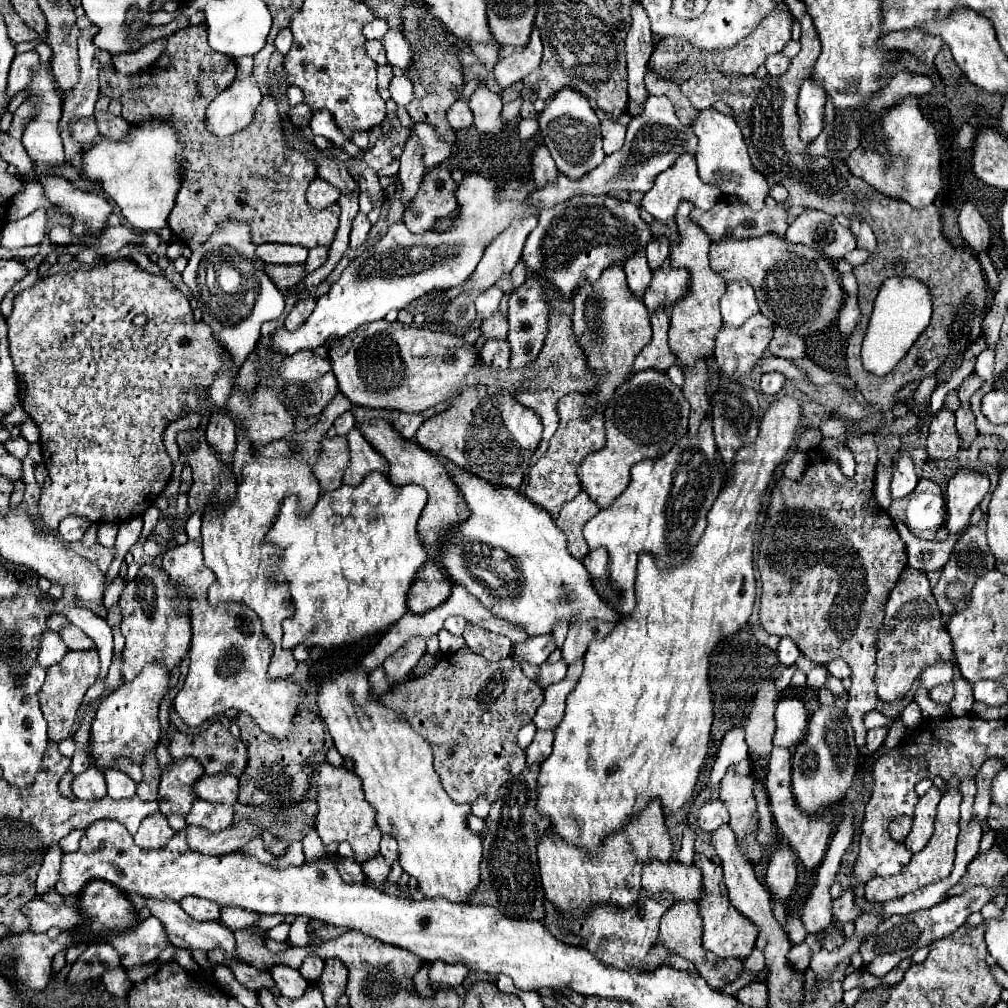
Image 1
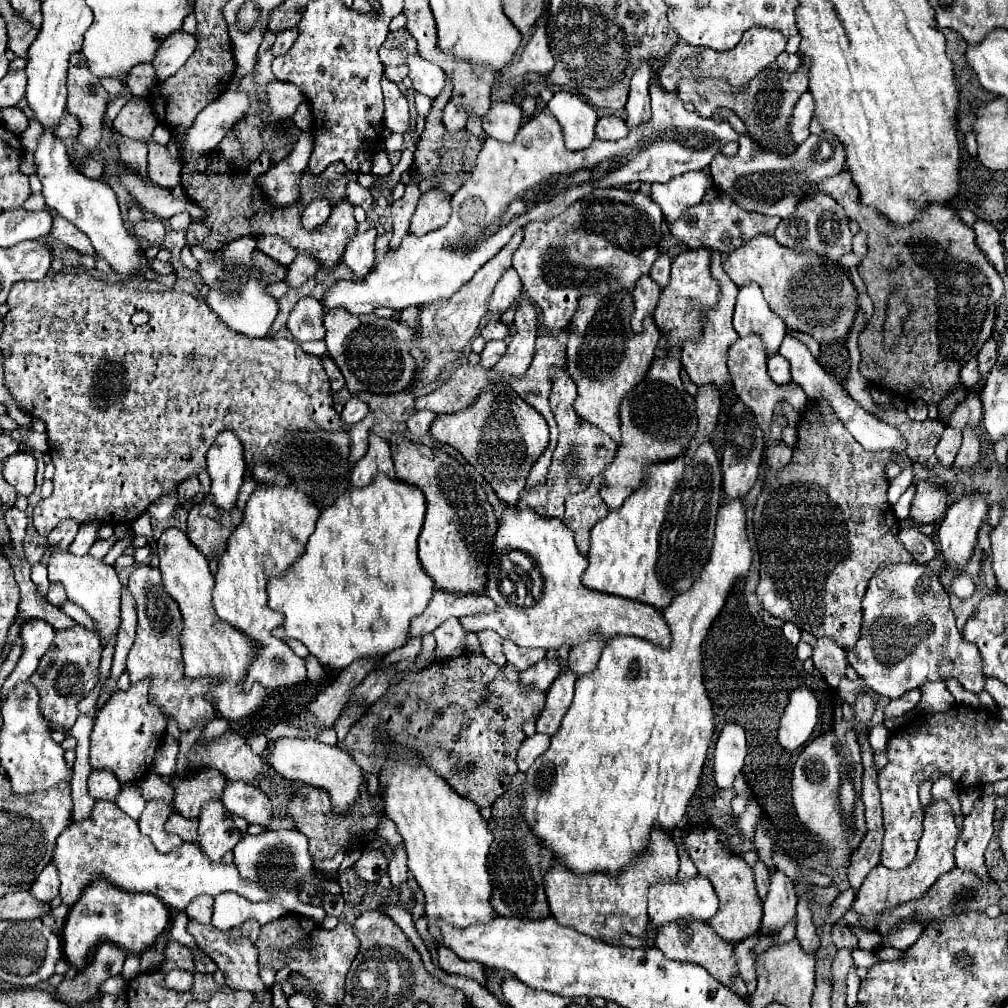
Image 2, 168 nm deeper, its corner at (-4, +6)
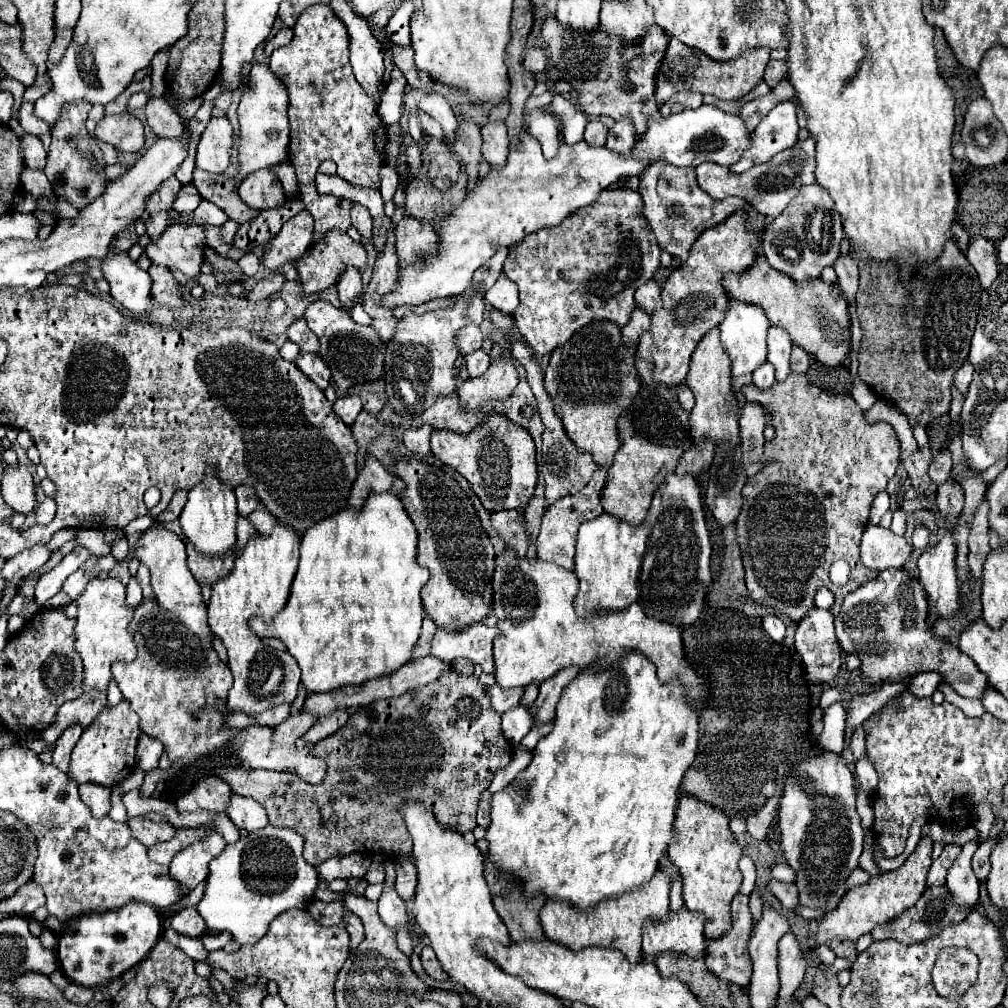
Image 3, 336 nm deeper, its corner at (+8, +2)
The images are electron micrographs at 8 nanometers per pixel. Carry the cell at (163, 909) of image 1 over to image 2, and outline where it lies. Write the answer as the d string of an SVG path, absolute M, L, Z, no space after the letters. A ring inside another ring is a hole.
M189 918L189 922L187 922L187 932L195 938L197 946L201 950L205 950L205 954L215 960L219 970L225 974L225 982L227 982L229 988L255 992L257 1000L261 1000L265 1004L271 1004L271 992L259 980L259 962L257 962L259 950L257 950L257 946L249 938L243 938L243 936L235 938L231 934L231 930L217 930L213 924L201 924L201 922L193 920L193 918Z

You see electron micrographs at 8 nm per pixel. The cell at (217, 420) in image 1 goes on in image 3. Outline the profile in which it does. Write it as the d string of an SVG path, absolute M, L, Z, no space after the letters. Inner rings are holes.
M209 468L207 480L203 480L203 484L199 484L199 488L193 488L189 492L189 500L179 516L179 522L181 522L185 540L191 542L197 552L201 552L205 556L223 556L223 552L229 552L235 546L237 518L239 518L239 514L237 514L233 490L227 488L225 484L219 484L219 478Z

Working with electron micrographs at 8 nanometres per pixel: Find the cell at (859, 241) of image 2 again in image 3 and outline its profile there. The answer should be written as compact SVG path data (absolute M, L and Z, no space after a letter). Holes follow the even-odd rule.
M841 256L841 258L837 258L833 268L837 272L837 286L843 292L843 298L849 302L849 306L853 306L855 304L857 286L859 286L857 264L849 256Z

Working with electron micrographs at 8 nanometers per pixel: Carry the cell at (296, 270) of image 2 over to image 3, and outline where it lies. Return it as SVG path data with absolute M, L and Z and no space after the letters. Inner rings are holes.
M271 272L267 274L263 280L259 280L247 294L245 298L249 302L261 302L261 300L267 300L269 296L273 296L285 282L285 276L279 274L279 272Z

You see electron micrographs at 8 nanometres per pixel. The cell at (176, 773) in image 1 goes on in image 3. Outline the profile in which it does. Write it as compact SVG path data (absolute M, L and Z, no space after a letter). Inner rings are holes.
M209 776L203 782L199 782L193 790L183 794L175 802L175 806L179 812L195 812L195 810L225 812L231 796L233 790L225 780L219 780L217 776Z

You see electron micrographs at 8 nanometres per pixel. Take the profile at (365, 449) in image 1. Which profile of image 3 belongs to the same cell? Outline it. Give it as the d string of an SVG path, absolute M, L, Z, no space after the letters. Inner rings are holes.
M367 456L367 462L359 470L359 476L351 488L349 506L359 510L371 492L389 492L393 488L393 480L395 478L379 464L377 458Z

